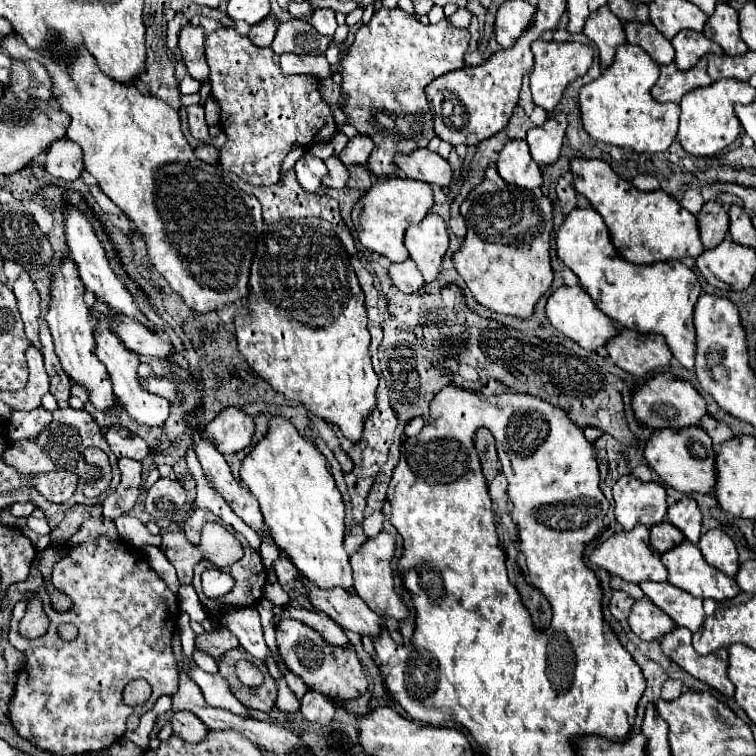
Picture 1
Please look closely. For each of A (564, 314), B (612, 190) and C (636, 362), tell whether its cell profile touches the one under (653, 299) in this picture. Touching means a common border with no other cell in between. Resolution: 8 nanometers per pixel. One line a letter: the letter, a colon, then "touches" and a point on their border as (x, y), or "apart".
A: touches (598, 307)
B: touches (616, 249)
C: touches (650, 333)

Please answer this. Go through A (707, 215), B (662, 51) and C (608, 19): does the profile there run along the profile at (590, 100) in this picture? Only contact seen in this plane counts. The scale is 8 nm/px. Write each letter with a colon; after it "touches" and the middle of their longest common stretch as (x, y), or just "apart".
A: apart
B: touches (645, 51)
C: touches (614, 55)

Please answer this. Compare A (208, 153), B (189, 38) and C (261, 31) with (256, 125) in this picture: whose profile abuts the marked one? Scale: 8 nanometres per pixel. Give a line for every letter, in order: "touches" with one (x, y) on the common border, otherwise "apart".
A: touches (219, 157)
B: touches (205, 58)
C: touches (260, 46)

